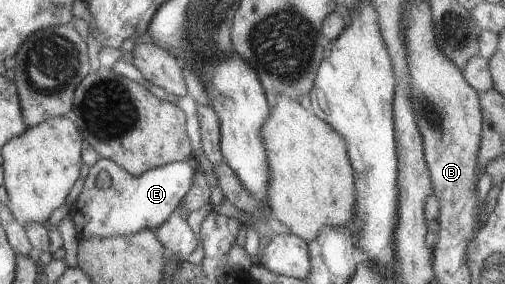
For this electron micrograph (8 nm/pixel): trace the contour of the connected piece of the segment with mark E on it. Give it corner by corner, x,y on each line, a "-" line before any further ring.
97,158
89,167
83,183
83,187
75,202
69,208
69,216
74,224
76,240
88,240
88,238
110,238
110,236
130,236
140,232
143,228
157,228
176,210
188,188
192,186
194,176
192,161
174,161
161,167
146,170
140,176
132,176
124,168
114,164
112,160

